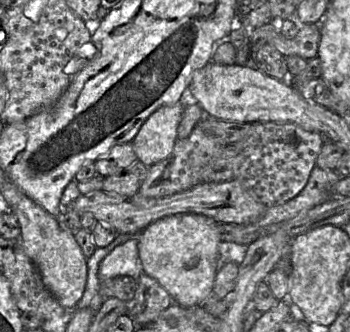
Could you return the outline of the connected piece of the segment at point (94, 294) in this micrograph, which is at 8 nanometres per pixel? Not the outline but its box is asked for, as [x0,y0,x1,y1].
[75,234,137,312]

